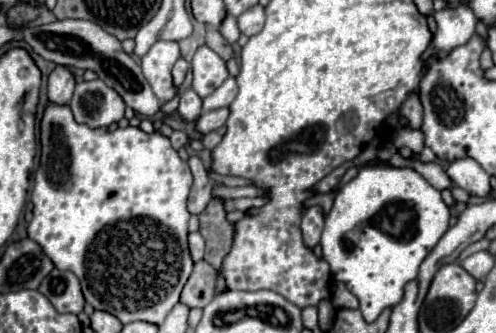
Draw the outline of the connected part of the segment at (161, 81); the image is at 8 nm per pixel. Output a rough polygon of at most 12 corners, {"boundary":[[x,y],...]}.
{"boundary":[[158,40],[142,56],[142,72],[160,102],[178,94],[172,66],[176,42]]}

